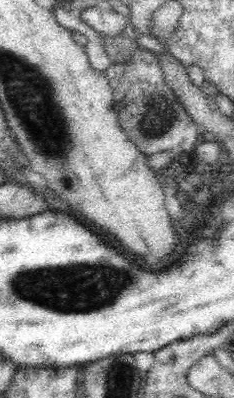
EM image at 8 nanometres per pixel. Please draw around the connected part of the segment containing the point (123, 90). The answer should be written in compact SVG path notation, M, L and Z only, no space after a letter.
M142 47L127 62L112 64L105 74L113 89L113 104L119 125L141 152L152 155L168 150L176 155L179 152L187 152L200 141L200 127L167 86L156 54Z

